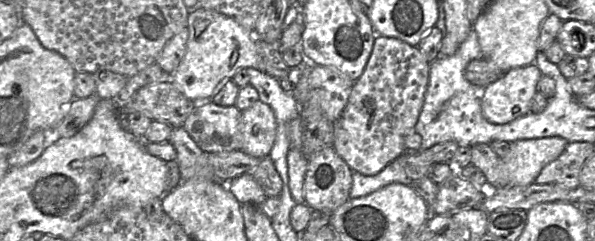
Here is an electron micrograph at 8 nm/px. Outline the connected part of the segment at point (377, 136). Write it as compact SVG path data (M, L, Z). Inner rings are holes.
M376 35L365 69L354 82L343 113L334 122L333 148L351 170L367 176L376 175L406 151L405 137L414 131L423 108L429 72L430 62L418 46L412 46L394 37Z

